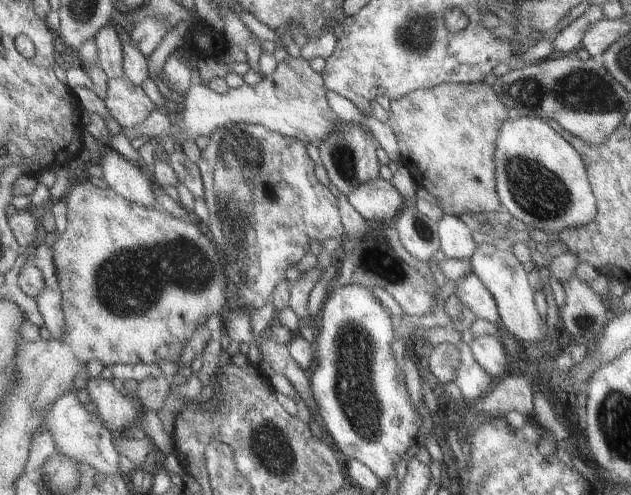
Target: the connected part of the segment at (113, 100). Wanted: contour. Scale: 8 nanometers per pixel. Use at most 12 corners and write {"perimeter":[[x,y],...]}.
{"perimeter":[[123,76],[108,79],[108,114],[122,129],[157,108]]}

